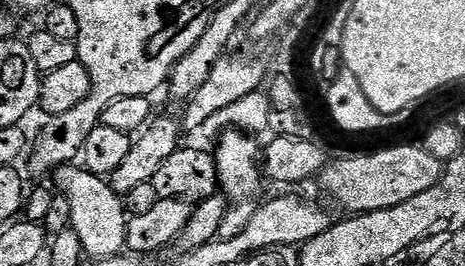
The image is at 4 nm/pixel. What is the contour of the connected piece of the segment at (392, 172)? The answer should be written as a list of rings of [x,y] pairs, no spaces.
[[[423,144],[396,145],[393,149],[380,149],[377,153],[364,153],[361,157],[348,157],[345,161],[329,164],[318,178],[320,189],[340,209],[345,209],[345,214],[359,215],[373,213],[379,209],[398,207],[398,203],[406,203],[414,199],[414,195],[422,195],[422,191],[430,191],[440,182],[442,176],[442,163],[424,149]]]

